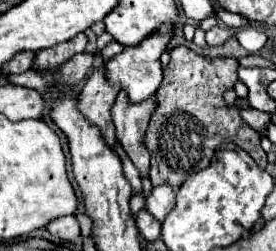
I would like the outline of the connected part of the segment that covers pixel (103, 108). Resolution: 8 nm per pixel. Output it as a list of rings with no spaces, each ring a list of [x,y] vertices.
[[[97,69],[89,75],[81,95],[77,97],[77,107],[83,113],[83,117],[91,123],[97,125],[105,143],[117,151],[117,139],[115,139],[115,129],[111,123],[111,107],[117,97],[119,89],[111,87],[105,81],[105,69]]]

